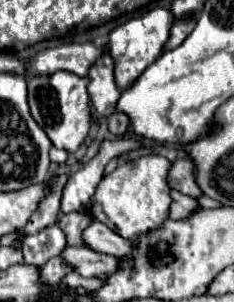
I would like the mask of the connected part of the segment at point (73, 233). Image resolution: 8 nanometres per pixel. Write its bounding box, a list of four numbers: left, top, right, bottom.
[57,213,91,245]

